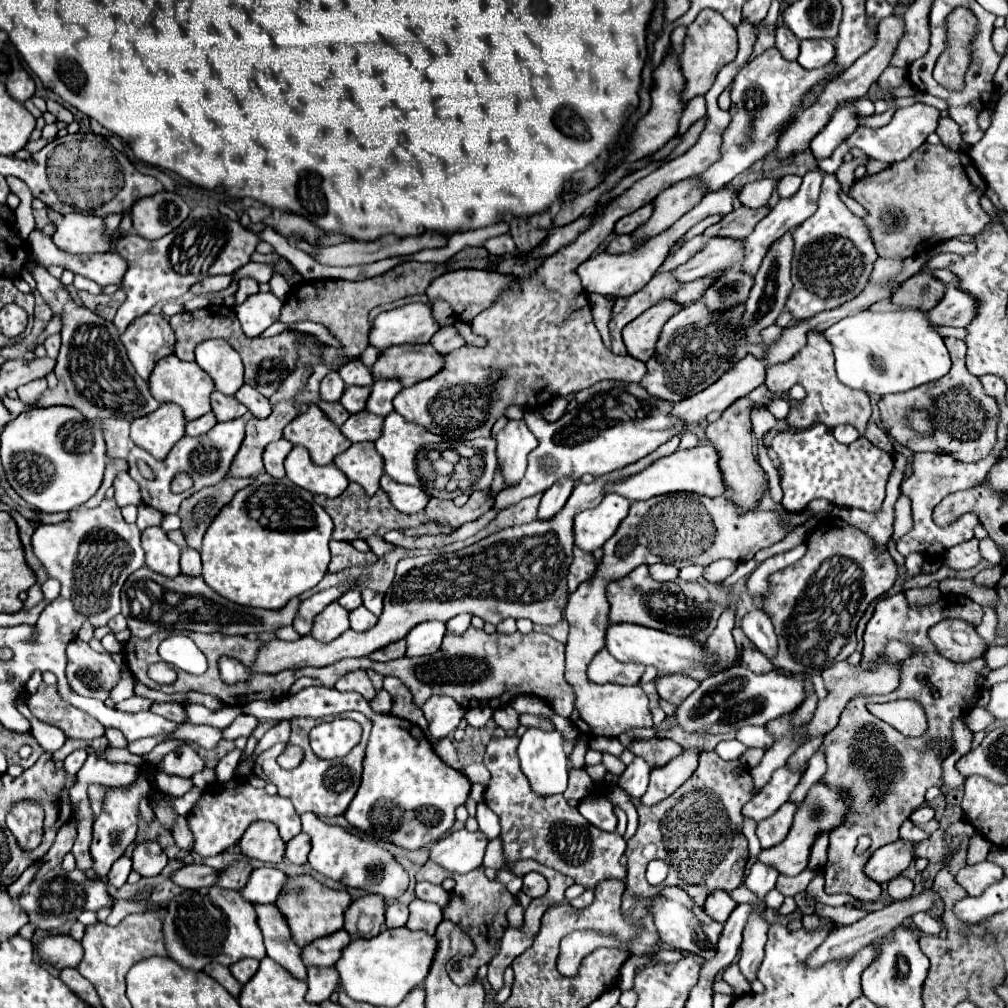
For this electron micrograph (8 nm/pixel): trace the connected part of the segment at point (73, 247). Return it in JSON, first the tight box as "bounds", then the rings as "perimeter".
{"bounds":[48,210,118,254],"perimeter":[[[50,210],[48,216],[56,226],[56,234],[52,236],[52,240],[66,254],[110,252],[110,240],[118,236],[114,234],[110,238],[104,238],[104,220],[92,214],[58,214]]]}

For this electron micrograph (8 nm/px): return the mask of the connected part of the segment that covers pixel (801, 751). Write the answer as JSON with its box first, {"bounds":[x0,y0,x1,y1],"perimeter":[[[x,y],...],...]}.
{"bounds":[786,736,822,770],"perimeter":[[[818,736],[818,738],[814,738],[814,740],[810,740],[808,742],[808,746],[800,746],[790,758],[788,758],[788,762],[786,762],[786,766],[788,768],[794,768],[794,770],[806,770],[806,764],[808,764],[808,760],[812,758],[812,754],[816,752],[816,748],[820,746],[820,742],[822,742],[822,736]]]}

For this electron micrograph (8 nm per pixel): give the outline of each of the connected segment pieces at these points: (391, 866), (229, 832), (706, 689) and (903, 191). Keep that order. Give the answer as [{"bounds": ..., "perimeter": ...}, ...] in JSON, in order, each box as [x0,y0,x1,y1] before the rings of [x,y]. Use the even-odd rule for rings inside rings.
[{"bounds":[302,814,408,898],"perimeter":[[[302,814],[302,832],[306,832],[312,842],[308,862],[314,870],[322,872],[324,876],[352,888],[362,888],[366,892],[380,894],[384,898],[398,898],[406,892],[408,874],[402,866],[394,862],[390,852],[382,850],[374,842],[366,842],[340,826],[328,826],[314,814]]]},{"bounds":[188,778,300,854],"perimeter":[[[232,778],[226,784],[212,784],[204,790],[198,804],[188,814],[188,826],[194,834],[194,850],[198,854],[220,854],[226,848],[234,846],[248,824],[256,820],[266,820],[276,824],[284,842],[294,838],[300,832],[300,816],[296,814],[292,802],[282,796],[268,796],[264,790],[250,786],[246,778]]]},{"bounds":[676,666,804,734],"perimeter":[[[732,666],[706,678],[694,694],[676,708],[676,722],[686,732],[724,734],[738,732],[744,726],[764,726],[766,722],[796,710],[804,702],[804,680],[778,672],[754,674],[748,668]]]},{"bounds":[852,142,990,258],"perimeter":[[[926,142],[906,160],[858,180],[852,188],[852,198],[868,210],[864,222],[872,230],[878,254],[882,258],[908,258],[916,254],[924,242],[938,244],[962,234],[974,236],[982,232],[990,222],[978,202],[984,190],[986,182],[974,166],[964,168],[960,152],[950,152],[942,144]],[[968,176],[974,176],[974,184]]]}]

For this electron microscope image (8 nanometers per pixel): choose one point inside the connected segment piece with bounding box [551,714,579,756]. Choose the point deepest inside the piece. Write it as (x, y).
(569, 731)

